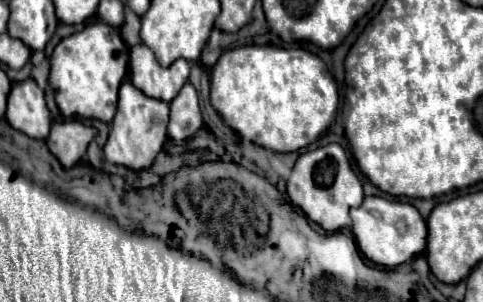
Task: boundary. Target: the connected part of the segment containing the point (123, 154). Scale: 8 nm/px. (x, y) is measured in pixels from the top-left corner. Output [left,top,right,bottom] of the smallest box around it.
[103,80,169,170]

